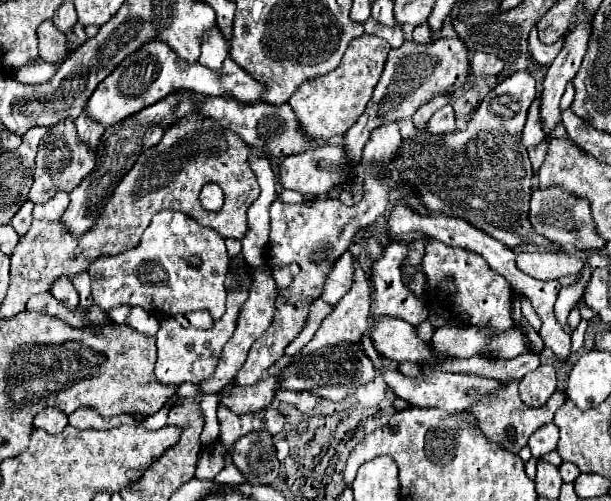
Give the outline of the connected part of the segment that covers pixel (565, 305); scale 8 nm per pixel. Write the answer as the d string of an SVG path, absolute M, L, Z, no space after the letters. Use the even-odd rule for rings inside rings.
M585 264L577 278L578 280L574 284L560 289L554 305L554 313L557 321L562 325L563 330L570 335L573 331L570 329L567 319L571 309L579 304L579 300L581 300L584 294L587 282L591 278L591 266Z

